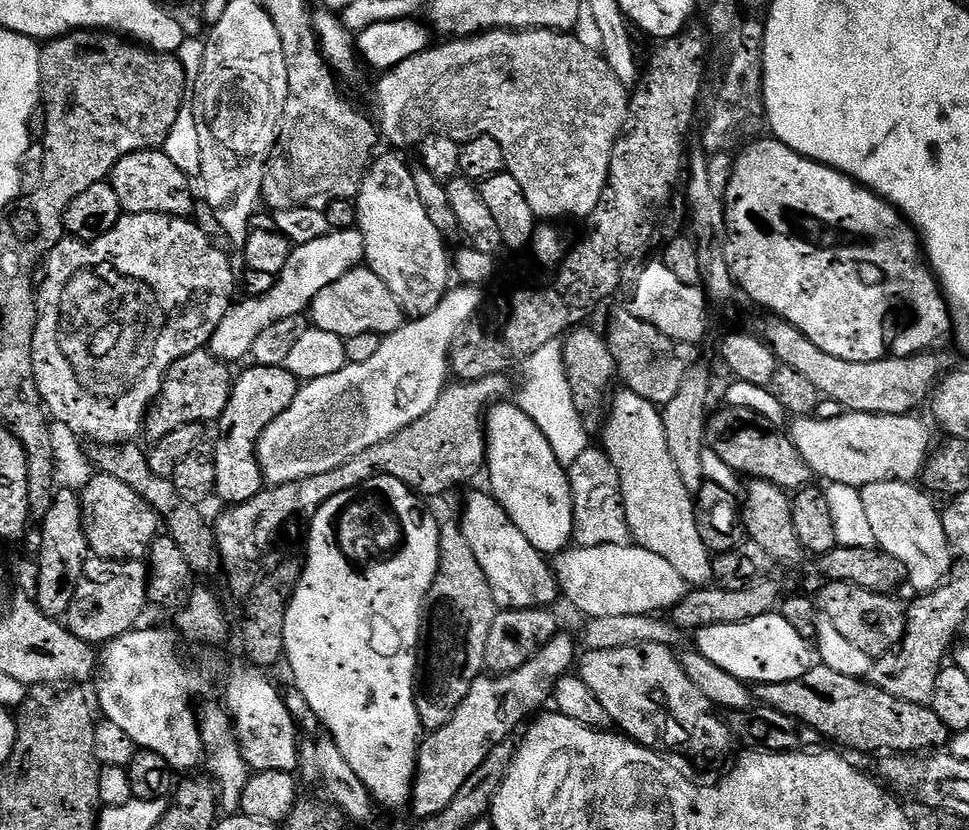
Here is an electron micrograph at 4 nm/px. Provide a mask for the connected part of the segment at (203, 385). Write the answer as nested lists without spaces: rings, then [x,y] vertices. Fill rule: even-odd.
[[[201,350],[186,354],[186,358],[174,362],[171,370],[164,374],[160,393],[149,406],[148,414],[144,418],[143,435],[148,435],[149,441],[155,442],[187,424],[203,425],[204,420],[219,421],[228,405],[233,383],[233,369],[212,355],[211,351]]]

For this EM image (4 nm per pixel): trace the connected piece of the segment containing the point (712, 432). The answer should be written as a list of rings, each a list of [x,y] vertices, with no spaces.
[[[732,410],[723,411],[717,416],[715,413],[704,430],[704,438],[711,455],[713,452],[726,467],[741,472],[742,475],[748,476],[747,478],[765,480],[785,490],[799,490],[813,483],[812,467],[804,461],[802,454],[787,435],[779,436],[781,433],[776,430],[763,432],[760,428],[740,428],[735,432],[734,429],[728,428],[728,424],[735,422],[737,413]]]

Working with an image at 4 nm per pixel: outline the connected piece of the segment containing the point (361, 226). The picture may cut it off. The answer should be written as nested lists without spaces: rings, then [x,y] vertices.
[[[377,155],[373,159],[368,174],[360,183],[360,192],[356,195],[356,228],[364,239],[363,263],[394,294],[401,308],[409,317],[415,318],[430,314],[438,302],[450,291],[448,284],[448,272],[450,276],[450,252],[446,245],[446,237],[430,222],[426,209],[422,207],[422,201],[418,198],[418,189],[414,186],[412,168],[404,165],[396,156]]]

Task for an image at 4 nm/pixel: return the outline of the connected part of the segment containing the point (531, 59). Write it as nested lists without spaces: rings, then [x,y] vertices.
[[[525,28],[523,30],[485,30],[478,36],[454,38],[440,45],[430,46],[425,52],[414,54],[414,58],[406,58],[396,68],[379,77],[376,84],[376,104],[380,107],[380,128],[384,136],[392,144],[404,148],[407,144],[419,146],[428,136],[445,136],[457,142],[473,140],[479,136],[492,136],[494,142],[502,146],[504,166],[514,178],[518,178],[518,186],[526,194],[526,202],[530,202],[530,210],[534,210],[537,218],[544,222],[560,222],[563,216],[581,216],[587,218],[596,211],[602,198],[604,188],[608,184],[608,171],[614,154],[614,146],[630,119],[630,92],[624,83],[611,72],[603,55],[591,52],[574,34],[567,32],[551,32],[541,28]]]

